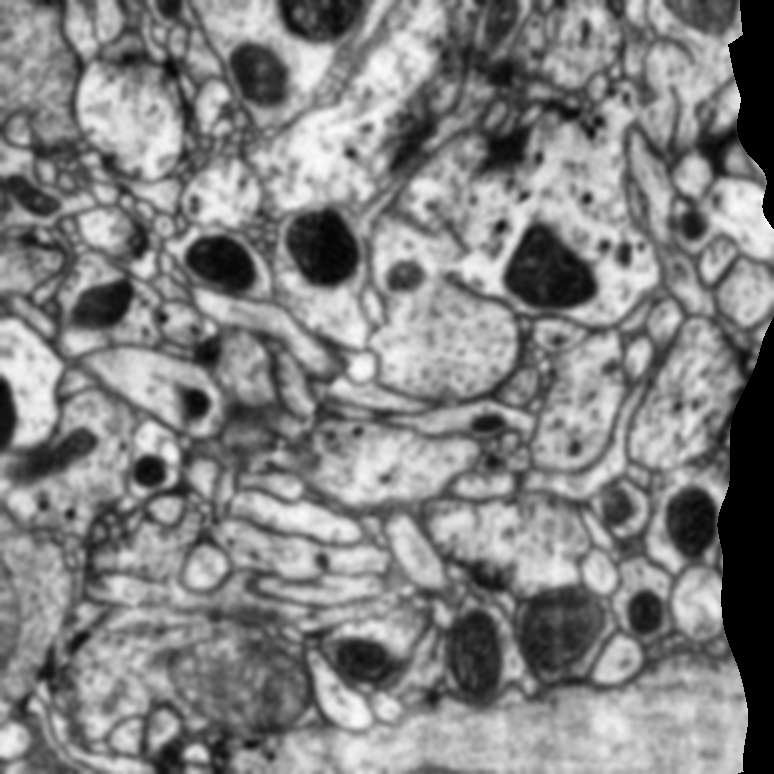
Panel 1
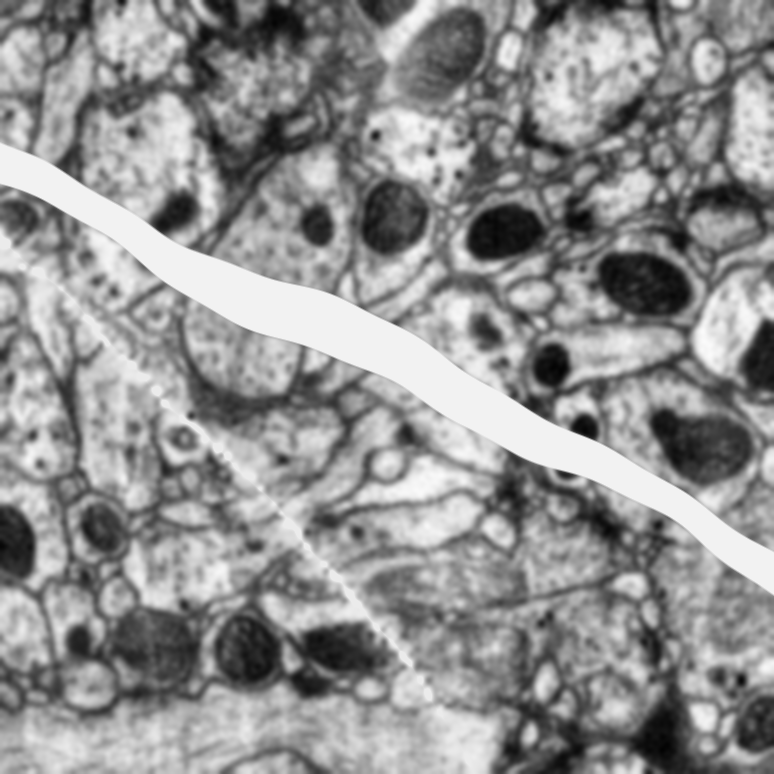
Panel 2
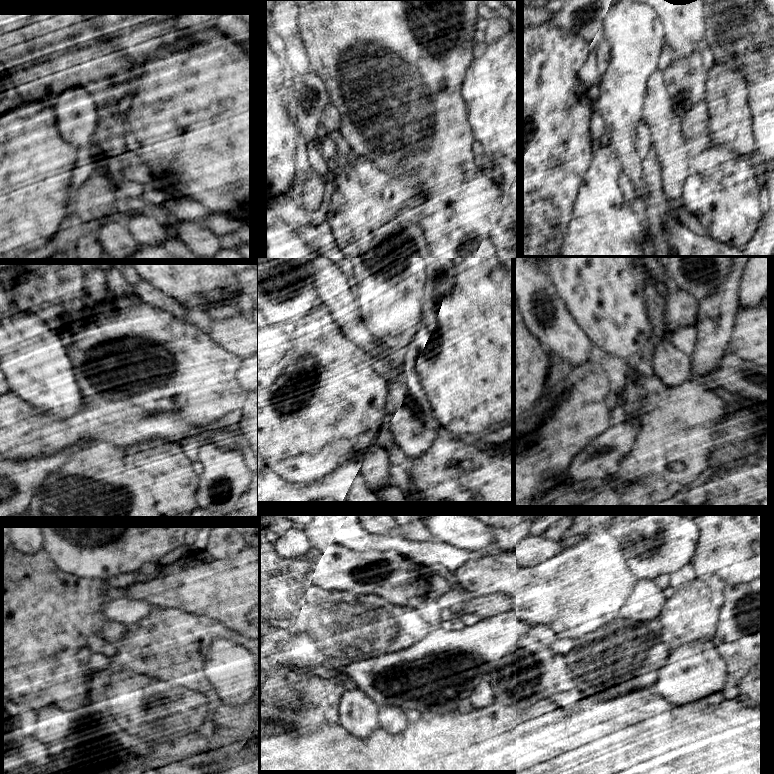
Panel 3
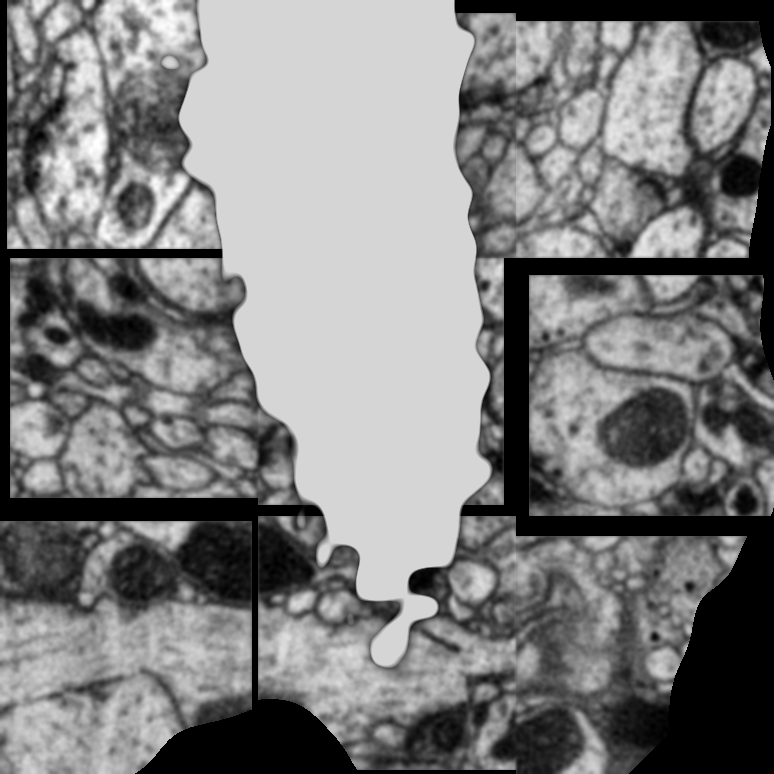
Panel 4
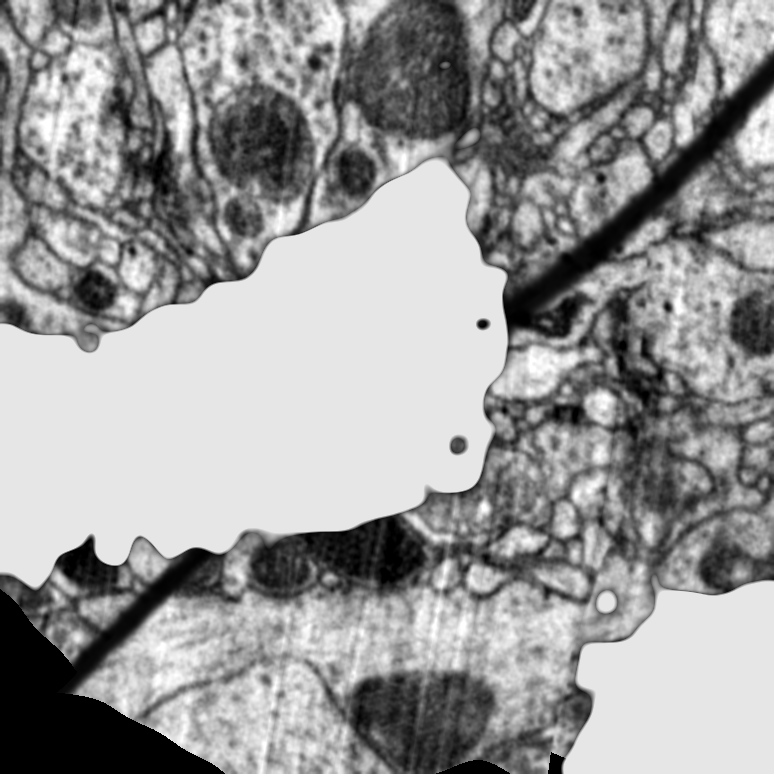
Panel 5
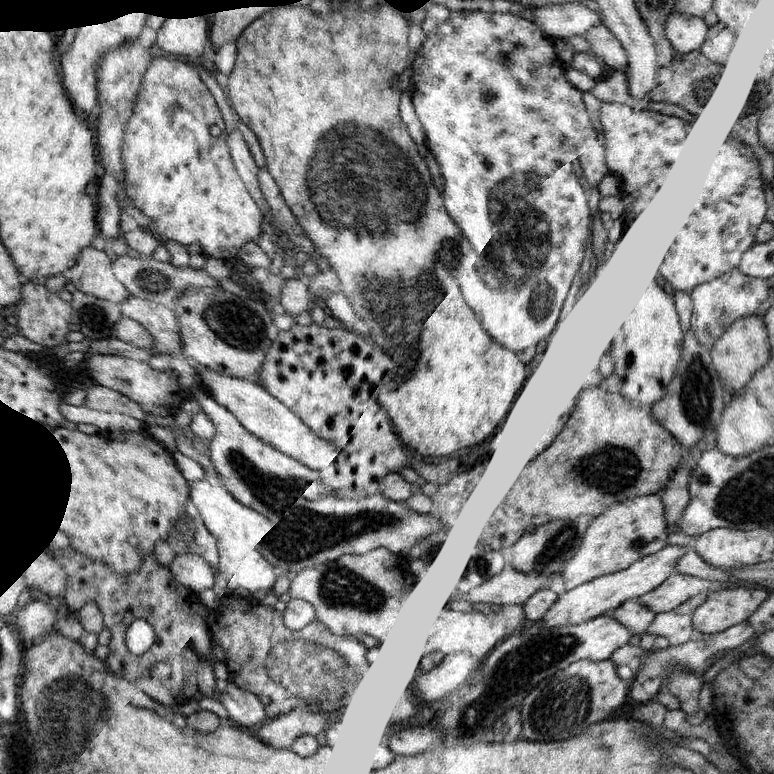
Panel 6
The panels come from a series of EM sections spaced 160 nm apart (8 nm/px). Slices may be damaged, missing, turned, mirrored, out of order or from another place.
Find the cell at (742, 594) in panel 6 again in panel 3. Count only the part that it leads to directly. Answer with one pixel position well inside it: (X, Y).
(689, 616)

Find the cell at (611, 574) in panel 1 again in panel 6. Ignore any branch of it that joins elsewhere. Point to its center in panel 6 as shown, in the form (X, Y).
(629, 613)

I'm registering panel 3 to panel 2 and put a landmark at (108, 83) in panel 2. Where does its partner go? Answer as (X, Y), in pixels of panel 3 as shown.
(644, 157)

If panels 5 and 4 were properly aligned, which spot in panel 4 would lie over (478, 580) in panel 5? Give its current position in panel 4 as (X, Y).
(349, 601)

